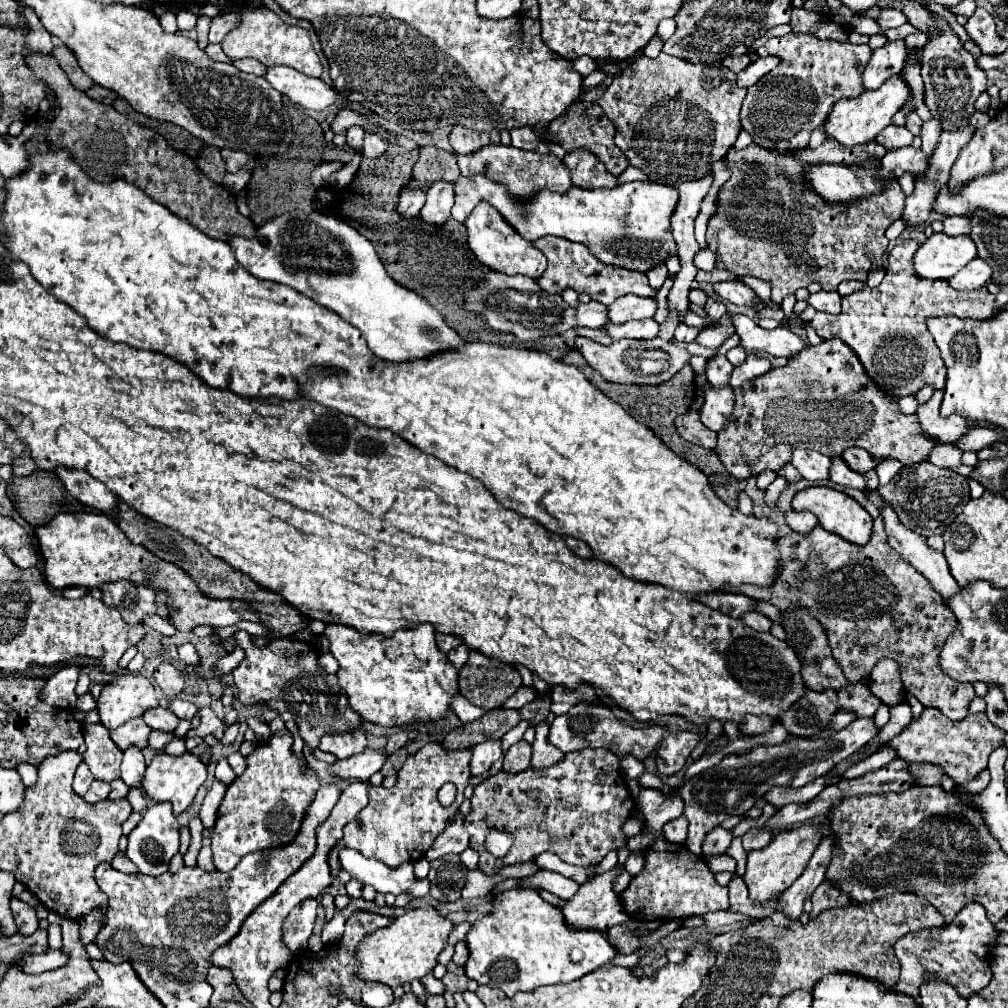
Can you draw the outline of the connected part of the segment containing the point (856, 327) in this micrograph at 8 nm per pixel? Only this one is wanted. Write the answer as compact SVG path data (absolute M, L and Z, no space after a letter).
M904 239L886 257L886 277L878 287L864 287L856 293L842 297L842 313L828 315L818 313L812 319L814 331L822 339L842 339L848 343L860 361L864 363L868 375L884 389L890 397L904 397L916 393L926 383L944 389L944 359L936 347L932 335L926 329L928 317L970 317L970 319L990 319L994 315L994 295L990 295L987 285L994 283L989 279L976 291L956 291L948 287L944 279L920 279L914 273L912 259L920 249L920 241Z

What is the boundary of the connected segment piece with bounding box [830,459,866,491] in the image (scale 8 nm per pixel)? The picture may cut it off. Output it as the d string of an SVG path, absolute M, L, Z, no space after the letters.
M832 459L832 467L830 467L830 479L834 483L840 485L848 485L848 487L856 487L856 489L866 489L864 477L860 473L854 473L842 459Z

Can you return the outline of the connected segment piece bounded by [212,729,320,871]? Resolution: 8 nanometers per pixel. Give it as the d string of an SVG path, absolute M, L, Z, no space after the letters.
M288 729L272 733L266 741L260 741L246 757L246 763L246 771L228 785L218 809L212 835L212 859L220 871L232 871L240 857L250 851L290 843L300 829L306 807L320 787L316 771L306 759L300 759L292 751L292 735Z

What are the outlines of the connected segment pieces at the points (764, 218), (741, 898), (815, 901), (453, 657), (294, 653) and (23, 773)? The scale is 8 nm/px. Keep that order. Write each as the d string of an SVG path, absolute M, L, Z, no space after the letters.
M756 143L746 149L730 149L728 157L722 159L728 171L732 171L730 179L718 189L716 211L708 221L706 241L708 249L716 255L716 267L724 267L736 275L752 275L772 285L772 301L782 303L782 299L800 287L808 287L810 283L820 283L826 291L836 291L842 281L858 279L866 281L872 261L882 263L882 257L888 247L888 239L884 231L892 221L896 221L904 211L904 191L892 179L880 195L870 195L868 199L860 199L860 203L852 203L852 207L840 207L840 203L824 203L812 191L804 191L804 183L800 183L800 175L804 175L804 167L812 167L808 163L800 163L796 155L768 151Z
M736 872L733 873L732 880L728 884L728 890L730 903L729 911L761 919L762 917L771 915L774 909L776 909L775 901L772 901L768 907L754 905L749 898L748 889L743 878L738 876Z
M824 879L816 891L812 893L812 911L810 911L810 917L816 917L820 911L828 909L828 907L844 907L850 903L848 895L844 895L834 883L830 883L828 879Z
M460 645L460 647L456 647L456 649L452 649L452 651L448 653L448 659L450 659L450 663L452 663L456 669L460 669L460 667L468 661L468 653L470 653L470 649L464 647L464 645Z
M236 631L236 643L246 649L244 661L234 669L234 685L238 689L238 699L244 705L268 703L270 707L284 711L280 713L284 721L292 721L296 717L296 695L306 693L308 699L312 699L314 693L342 693L336 675L328 675L318 667L318 655L308 643L276 639L260 649L250 641L250 633L246 631Z
M22 763L20 767L18 767L18 773L20 773L20 777L22 777L22 781L26 783L26 787L30 787L34 781L36 781L36 775L38 775L38 769L34 767L34 765L30 765L30 763Z

